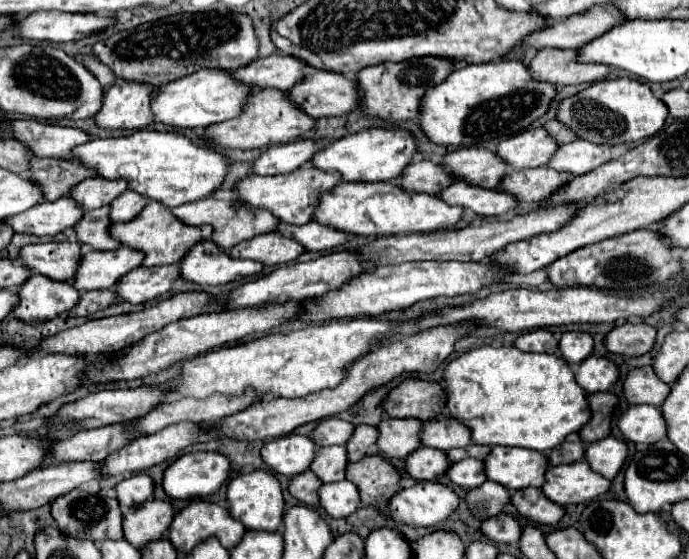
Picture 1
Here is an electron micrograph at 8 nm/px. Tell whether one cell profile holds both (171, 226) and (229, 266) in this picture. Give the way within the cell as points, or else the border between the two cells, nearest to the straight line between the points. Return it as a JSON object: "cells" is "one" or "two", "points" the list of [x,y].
{"cells":"two","points":[[180,264],[181,261],[185,258],[185,255],[189,253],[190,248],[193,247],[194,244],[200,243],[202,240],[212,240]]}

